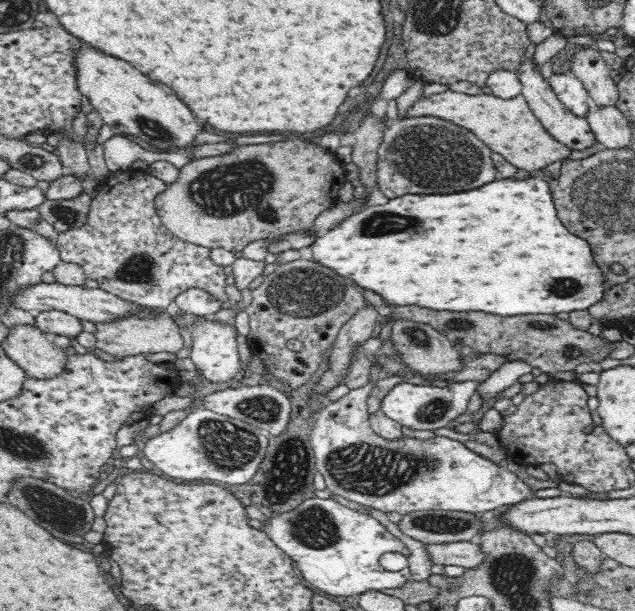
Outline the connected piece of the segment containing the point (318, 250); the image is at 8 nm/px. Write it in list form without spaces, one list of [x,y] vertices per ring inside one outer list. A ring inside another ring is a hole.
[[[538,174],[526,176],[526,180],[512,180],[512,178],[496,180],[486,186],[480,186],[478,190],[468,190],[468,192],[458,192],[458,194],[440,194],[440,196],[438,194],[406,194],[389,200],[384,206],[366,207],[355,211],[334,228],[317,235],[315,241],[310,245],[310,250],[312,250],[312,256],[316,262],[335,270],[361,288],[368,288],[368,290],[380,294],[386,302],[396,304],[396,306],[418,304],[418,306],[426,306],[432,310],[452,310],[452,312],[480,310],[480,312],[490,312],[490,314],[500,316],[557,315],[560,312],[571,313],[575,310],[588,311],[590,306],[603,301],[606,292],[605,276],[595,261],[589,242],[570,234],[558,220],[556,208],[552,202],[552,194],[550,194],[552,187],[552,182],[546,181],[542,174]],[[420,236],[426,238],[426,248],[408,248],[412,244],[420,244],[420,242],[416,242]]]

